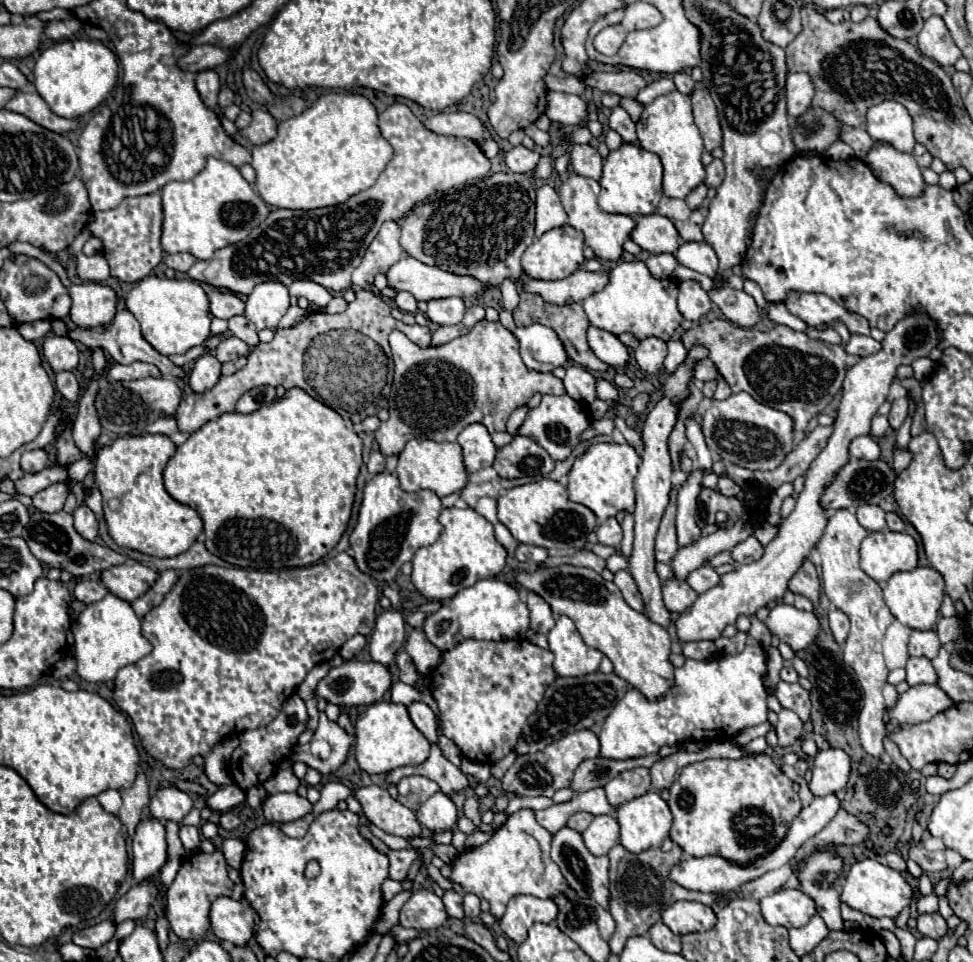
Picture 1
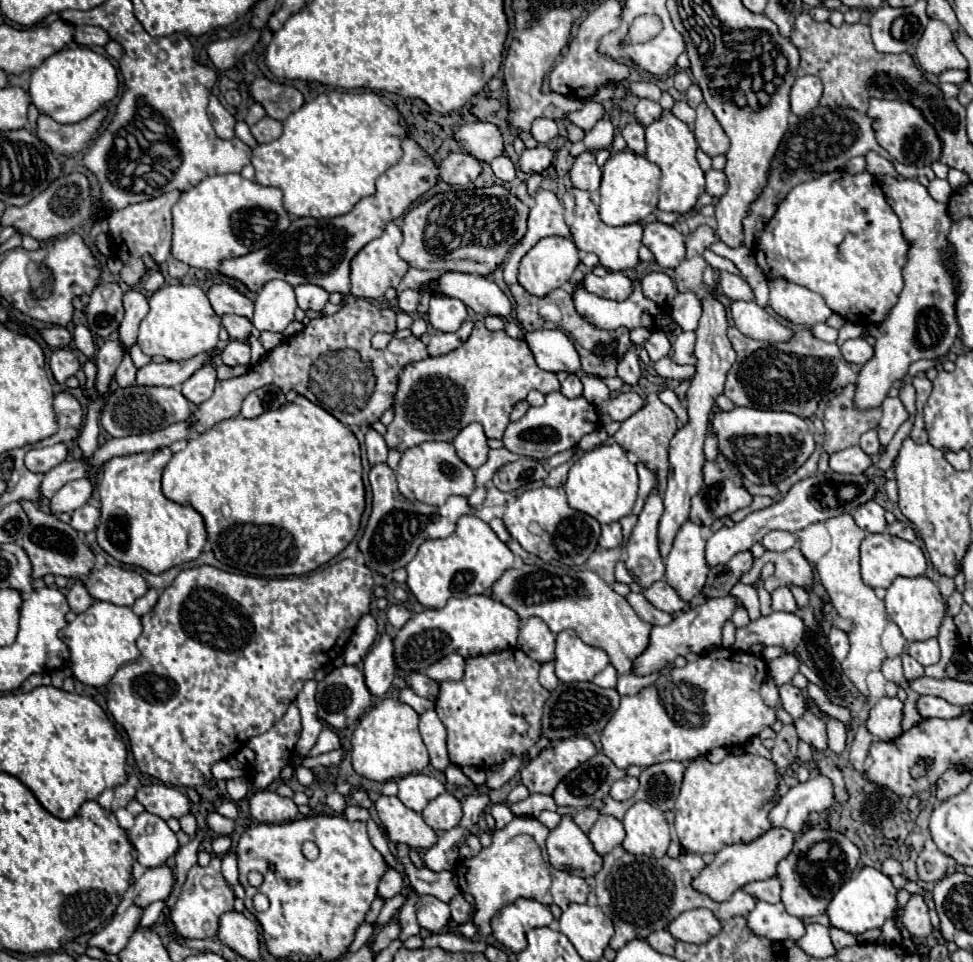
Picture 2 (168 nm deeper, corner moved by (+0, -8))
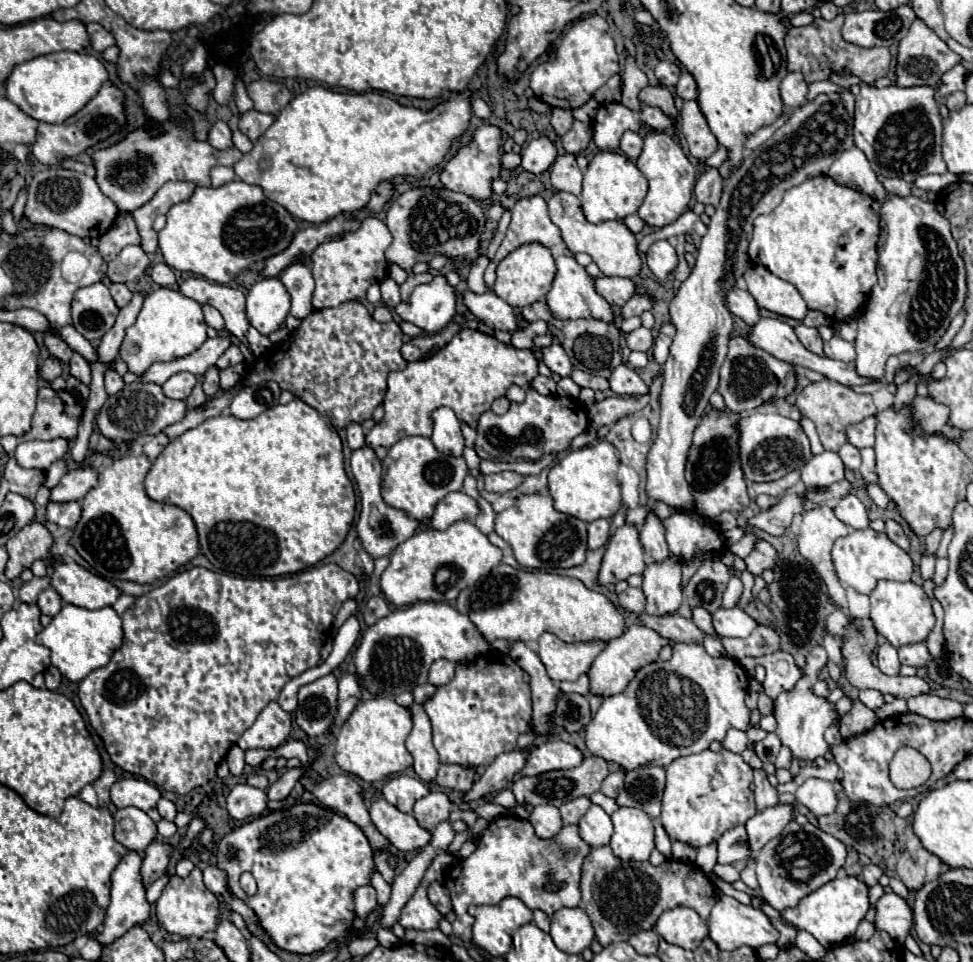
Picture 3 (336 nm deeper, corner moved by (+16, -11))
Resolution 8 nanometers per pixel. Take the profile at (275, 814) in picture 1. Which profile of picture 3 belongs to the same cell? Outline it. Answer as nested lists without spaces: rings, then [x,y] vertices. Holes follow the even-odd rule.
[[[236,784],[226,798],[226,808],[232,818],[246,822],[264,814],[266,802],[268,798],[264,790],[248,786],[248,784]]]

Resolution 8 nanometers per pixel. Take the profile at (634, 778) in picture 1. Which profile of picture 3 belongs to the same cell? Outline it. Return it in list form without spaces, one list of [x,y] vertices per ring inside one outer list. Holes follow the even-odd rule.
[[[620,770],[620,772],[612,772],[612,774],[608,774],[606,780],[602,782],[602,788],[600,788],[600,790],[602,790],[606,796],[616,798],[616,796],[620,794],[622,788],[624,788],[624,772]]]

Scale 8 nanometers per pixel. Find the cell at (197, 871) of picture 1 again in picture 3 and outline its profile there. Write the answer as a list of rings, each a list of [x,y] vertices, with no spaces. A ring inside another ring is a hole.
[[[194,868],[186,878],[172,876],[162,890],[162,896],[156,900],[156,916],[158,922],[176,936],[190,938],[190,936],[202,936],[208,930],[214,930],[218,924],[218,898],[204,886],[202,882],[202,870]]]

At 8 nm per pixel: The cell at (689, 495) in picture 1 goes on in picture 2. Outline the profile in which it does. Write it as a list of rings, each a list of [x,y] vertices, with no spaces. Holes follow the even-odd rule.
[[[688,519],[680,527],[674,547],[666,557],[666,581],[684,601],[690,601],[704,587],[708,573],[710,567],[704,559],[702,527]]]

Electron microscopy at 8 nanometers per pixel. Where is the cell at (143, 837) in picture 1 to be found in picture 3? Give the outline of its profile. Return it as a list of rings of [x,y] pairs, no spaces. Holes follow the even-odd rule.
[[[120,808],[114,814],[114,822],[114,838],[128,850],[144,852],[146,846],[156,838],[154,820],[140,808]]]

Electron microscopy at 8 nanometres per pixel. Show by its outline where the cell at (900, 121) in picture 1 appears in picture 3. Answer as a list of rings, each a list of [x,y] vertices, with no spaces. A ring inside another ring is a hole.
[[[860,86],[856,94],[856,114],[854,114],[854,144],[860,148],[872,170],[886,178],[902,178],[914,182],[924,174],[946,172],[942,160],[942,116],[934,100],[934,88],[872,88]]]

